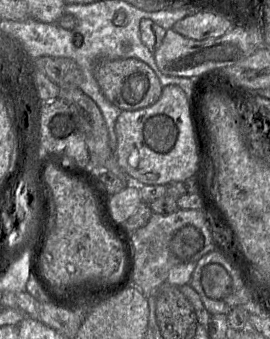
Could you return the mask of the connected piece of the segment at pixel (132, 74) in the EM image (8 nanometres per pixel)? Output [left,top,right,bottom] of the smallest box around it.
[94,58,163,111]

